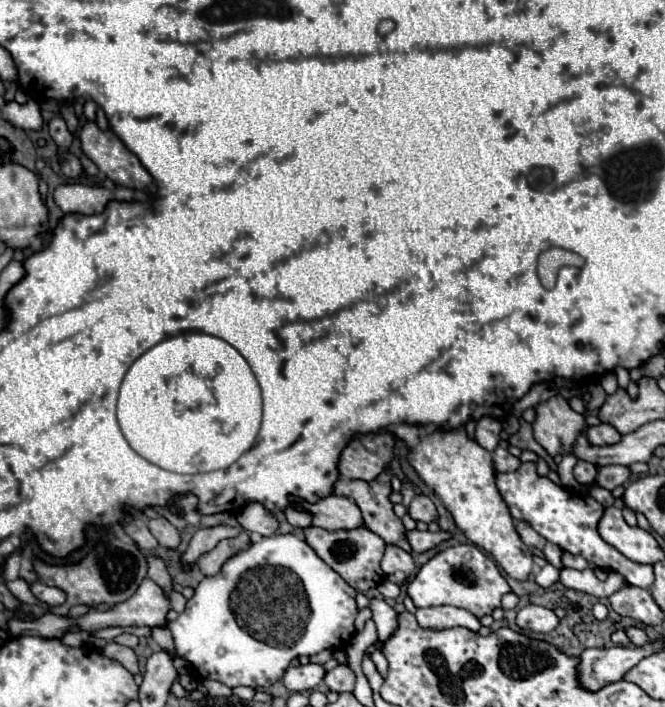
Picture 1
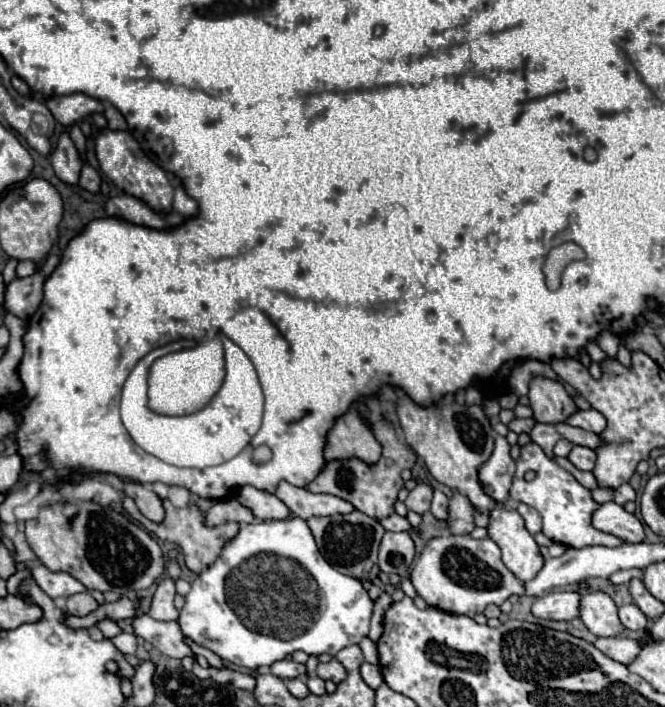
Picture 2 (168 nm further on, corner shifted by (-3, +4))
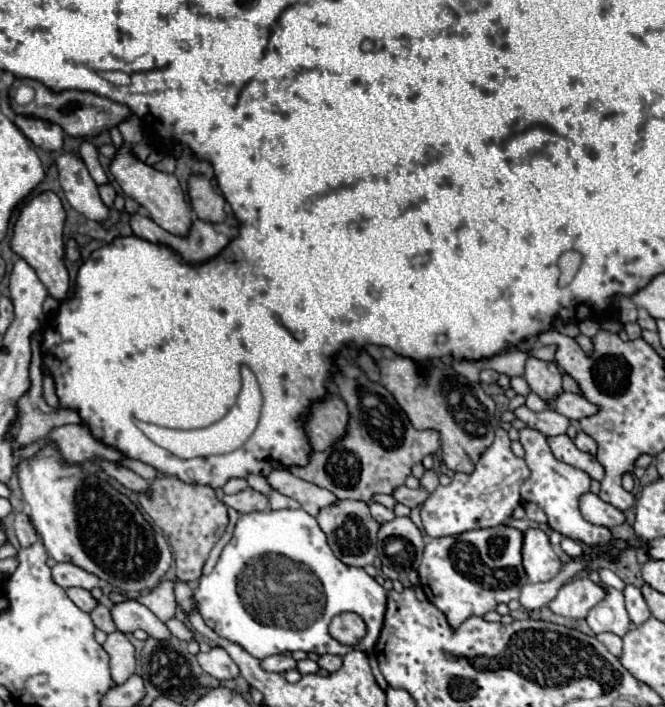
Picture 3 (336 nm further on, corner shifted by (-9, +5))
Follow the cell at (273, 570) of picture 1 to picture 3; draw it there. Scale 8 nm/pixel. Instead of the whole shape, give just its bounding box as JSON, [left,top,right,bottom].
[194,508,386,660]

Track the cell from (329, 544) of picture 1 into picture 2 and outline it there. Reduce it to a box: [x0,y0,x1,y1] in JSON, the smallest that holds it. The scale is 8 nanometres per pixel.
[308,511,386,581]

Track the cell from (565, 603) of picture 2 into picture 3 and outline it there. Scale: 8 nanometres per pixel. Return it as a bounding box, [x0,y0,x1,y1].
[550,576,606,620]

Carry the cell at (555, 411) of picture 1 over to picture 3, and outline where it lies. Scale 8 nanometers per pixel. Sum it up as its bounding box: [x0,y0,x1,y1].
[524,356,562,402]

